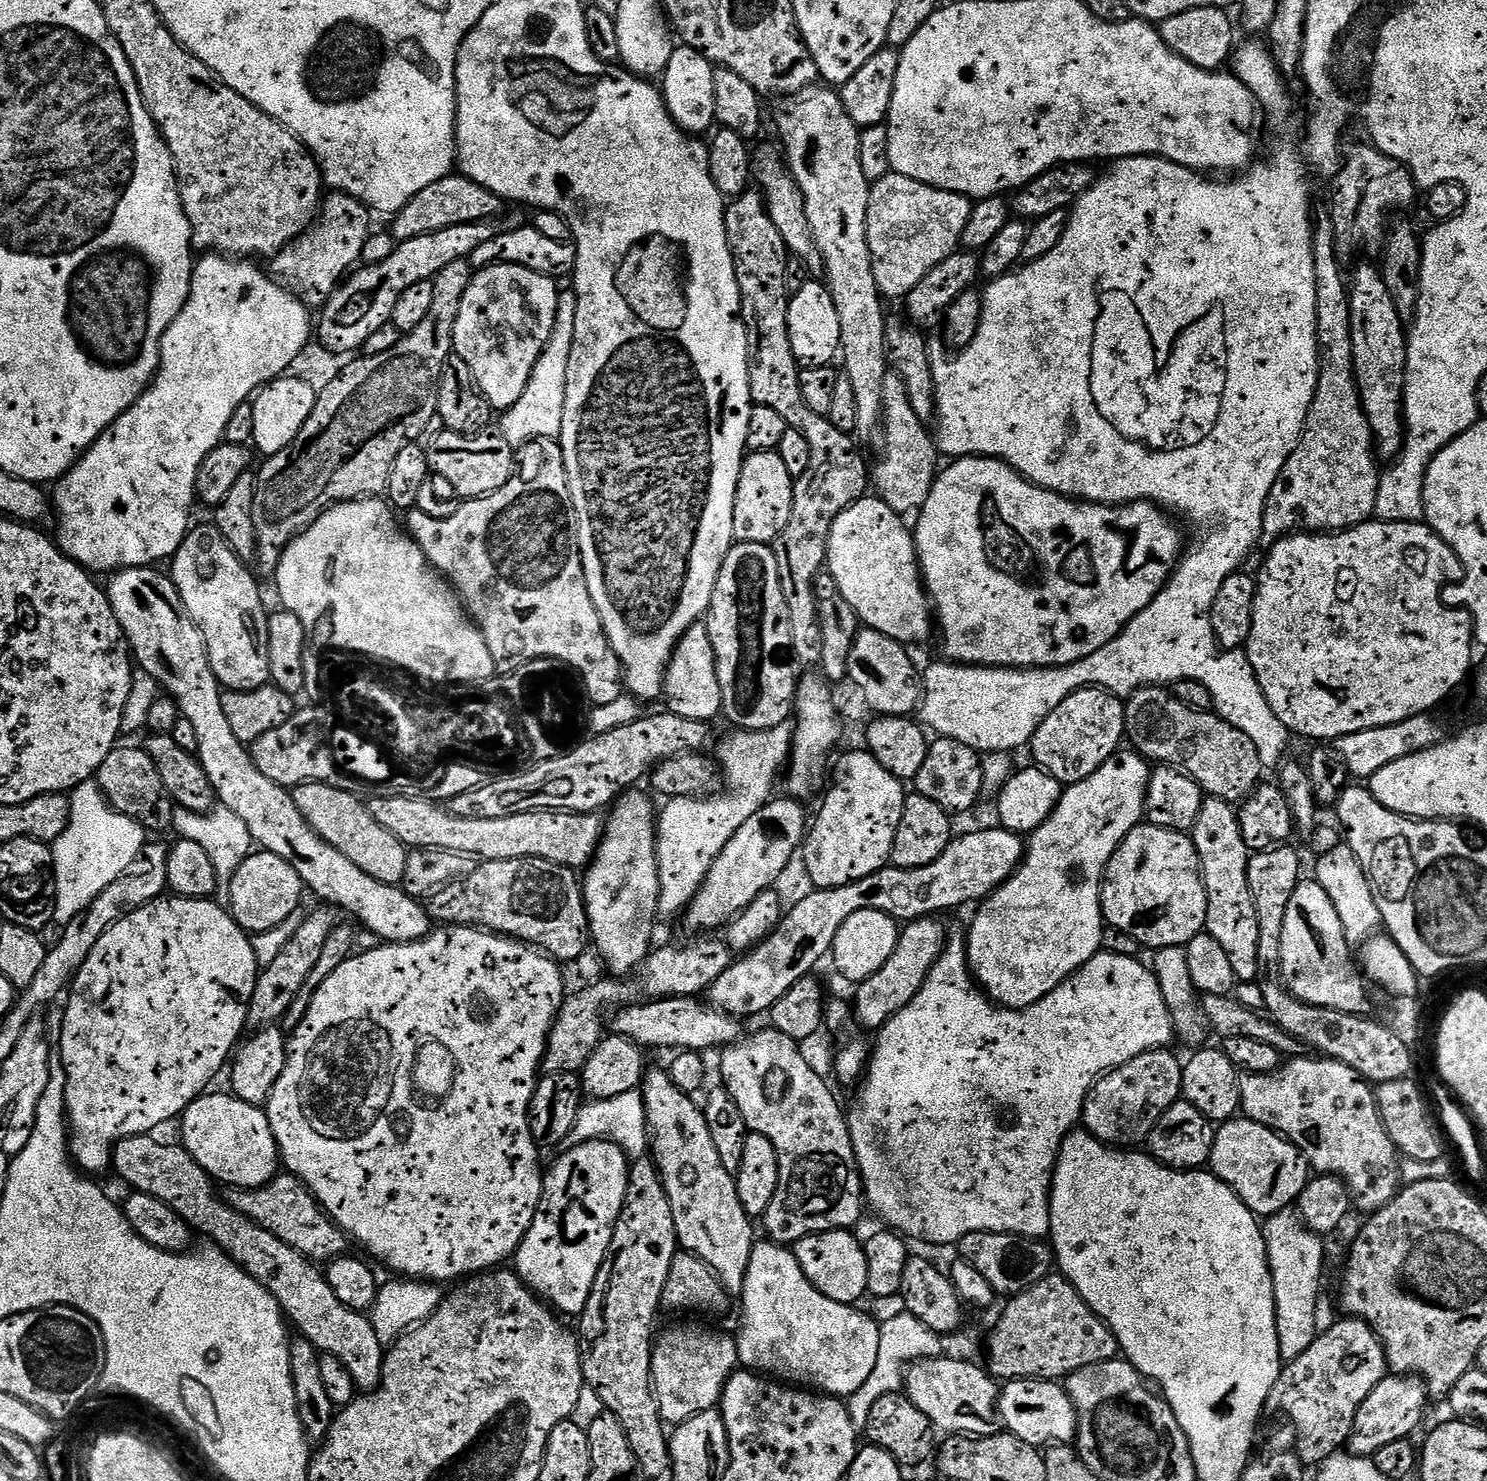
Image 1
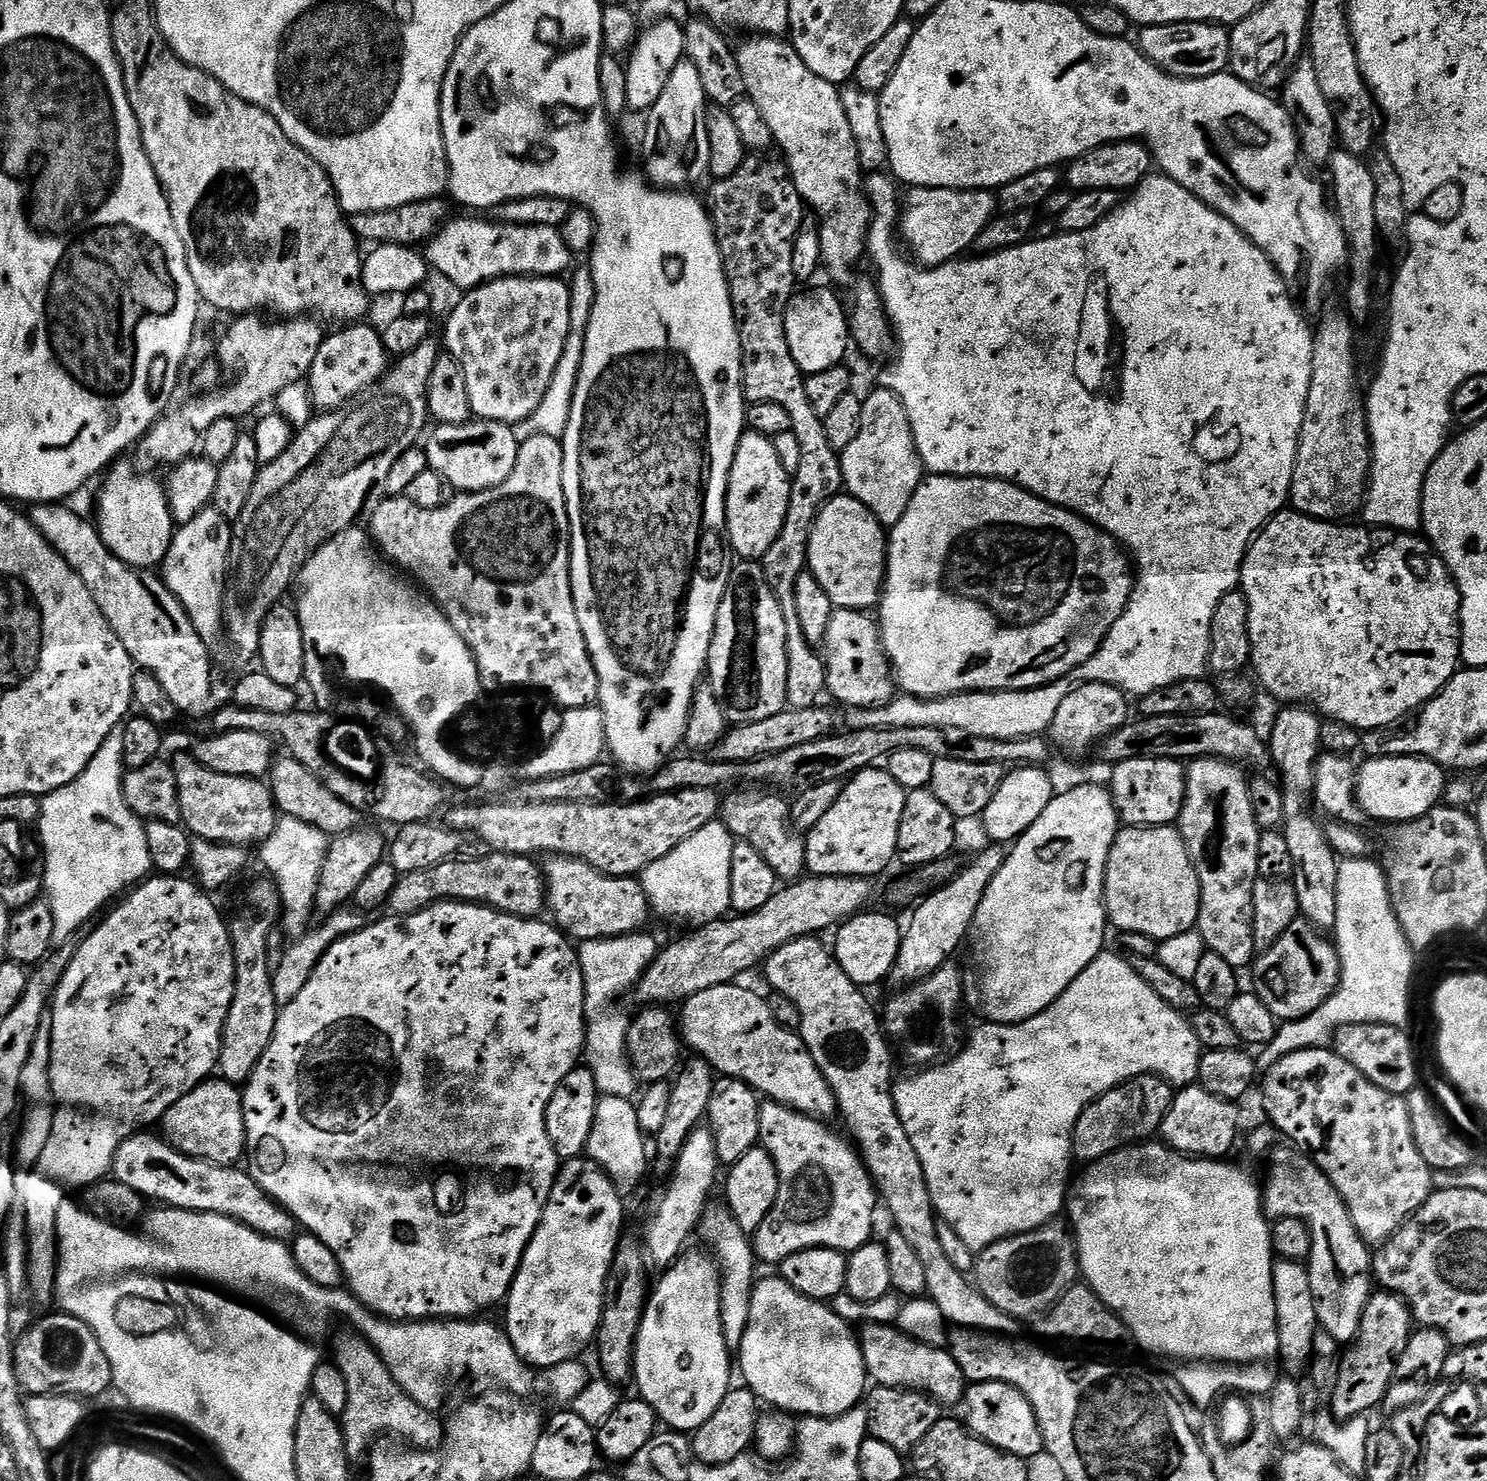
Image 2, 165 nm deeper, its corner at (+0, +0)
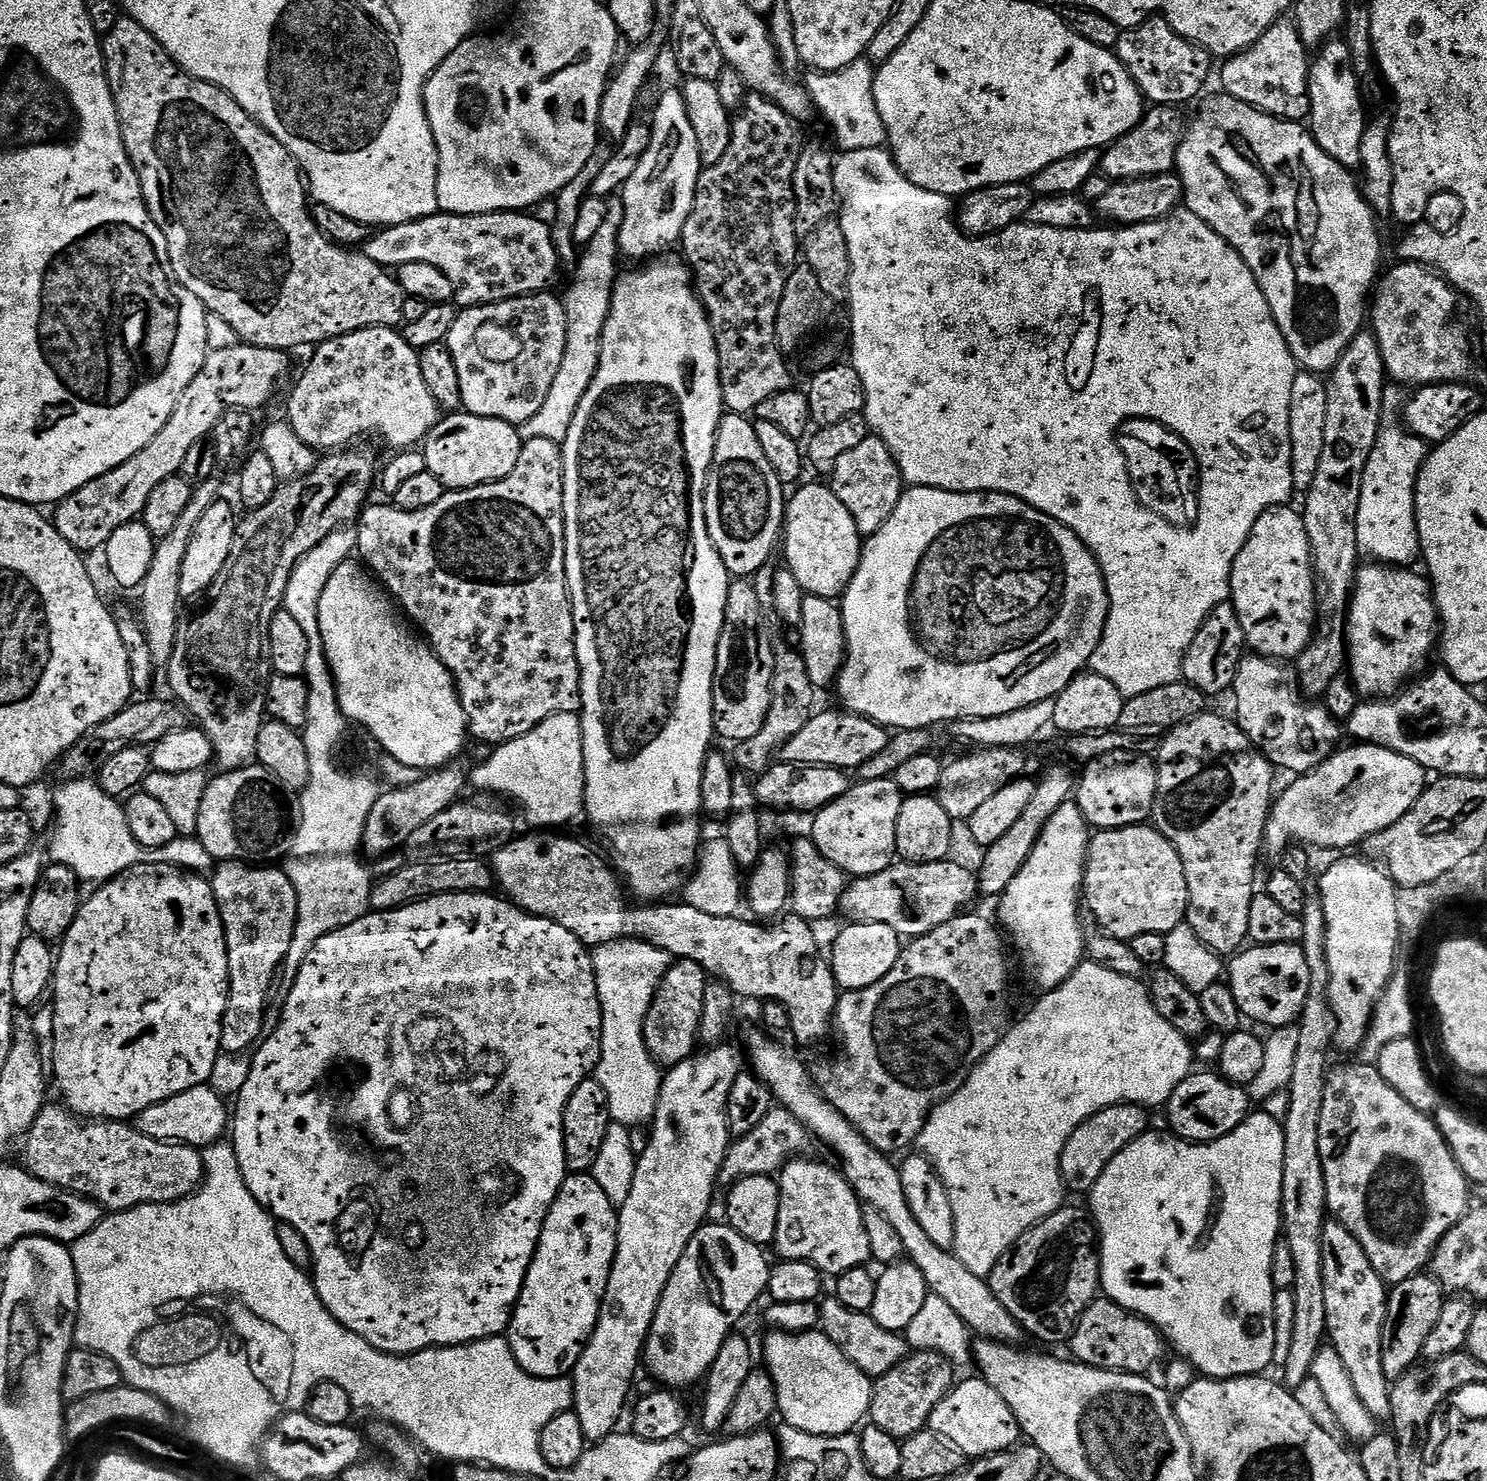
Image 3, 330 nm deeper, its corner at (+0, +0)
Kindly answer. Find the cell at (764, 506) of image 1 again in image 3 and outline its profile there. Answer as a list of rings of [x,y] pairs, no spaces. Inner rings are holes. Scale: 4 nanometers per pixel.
[[[726,414],[720,419],[714,442],[714,458],[704,487],[704,518],[706,530],[714,550],[722,558],[726,570],[736,578],[755,577],[756,571],[773,558],[772,551],[777,551],[782,540],[784,509],[786,507],[786,488],[780,483],[774,466],[762,451],[758,443],[755,423],[744,414]]]

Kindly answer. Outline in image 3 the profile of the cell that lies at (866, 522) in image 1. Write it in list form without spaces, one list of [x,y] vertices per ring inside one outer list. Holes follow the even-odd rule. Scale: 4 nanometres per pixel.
[[[824,482],[816,483],[820,484],[801,483],[795,489],[797,492],[787,497],[782,529],[783,563],[798,578],[807,595],[836,600],[843,597],[858,570],[862,537],[850,510],[838,502],[831,487]]]

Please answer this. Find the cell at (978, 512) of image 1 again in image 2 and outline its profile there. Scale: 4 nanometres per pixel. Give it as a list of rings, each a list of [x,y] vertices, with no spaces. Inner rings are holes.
[[[928,474],[918,490],[914,490],[914,498],[910,498],[906,514],[902,514],[900,521],[890,528],[884,586],[878,605],[880,645],[888,656],[899,691],[909,696],[919,696],[921,700],[937,700],[940,696],[956,696],[960,692],[1021,692],[1043,688],[1070,675],[1102,647],[1106,634],[1110,634],[1114,622],[1122,618],[1126,606],[1131,602],[1133,587],[1134,565],[1129,553],[1079,512],[1060,508],[1006,480]]]

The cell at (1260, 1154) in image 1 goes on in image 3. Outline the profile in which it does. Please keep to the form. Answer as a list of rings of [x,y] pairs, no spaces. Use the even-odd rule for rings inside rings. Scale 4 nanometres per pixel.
[[[1334,1218],[1329,1219],[1324,1226],[1324,1241],[1322,1242],[1322,1278],[1326,1282],[1326,1326],[1328,1327],[1327,1339],[1334,1350],[1338,1350],[1338,1358],[1346,1365],[1350,1380],[1358,1390],[1358,1396],[1366,1405],[1366,1410],[1376,1416],[1377,1421],[1384,1422],[1391,1417],[1390,1410],[1390,1382],[1382,1370],[1382,1330],[1386,1322],[1388,1309],[1388,1293],[1383,1278],[1374,1270],[1370,1258],[1366,1258],[1366,1250]]]

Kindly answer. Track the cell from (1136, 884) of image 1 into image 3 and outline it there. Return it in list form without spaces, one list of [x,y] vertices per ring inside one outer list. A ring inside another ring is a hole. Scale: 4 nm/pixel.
[[[1135,824],[1132,828],[1109,828],[1100,830],[1089,839],[1088,859],[1084,862],[1084,886],[1082,900],[1092,911],[1097,925],[1114,938],[1132,941],[1138,934],[1167,934],[1188,915],[1188,891],[1186,874],[1182,870],[1182,858],[1178,850],[1155,826]]]

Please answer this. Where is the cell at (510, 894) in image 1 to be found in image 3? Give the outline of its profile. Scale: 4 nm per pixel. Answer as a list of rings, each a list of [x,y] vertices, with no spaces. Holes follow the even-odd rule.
[[[465,858],[462,860],[421,860],[405,863],[402,870],[389,876],[381,876],[372,885],[369,909],[374,912],[392,912],[404,908],[429,896],[440,896],[443,892],[486,892],[494,888],[491,867],[483,859]]]

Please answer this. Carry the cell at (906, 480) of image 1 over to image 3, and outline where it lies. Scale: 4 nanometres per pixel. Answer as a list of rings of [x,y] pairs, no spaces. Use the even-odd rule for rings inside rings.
[[[875,434],[868,435],[866,442],[861,442],[855,450],[850,450],[847,454],[842,454],[842,458],[838,458],[838,466],[834,466],[830,477],[830,487],[838,502],[842,502],[846,510],[850,510],[854,526],[864,538],[874,535],[888,521],[890,514],[894,514],[894,506],[898,506],[900,495],[906,490],[904,479],[900,476],[900,467],[894,462],[886,442],[882,442]]]

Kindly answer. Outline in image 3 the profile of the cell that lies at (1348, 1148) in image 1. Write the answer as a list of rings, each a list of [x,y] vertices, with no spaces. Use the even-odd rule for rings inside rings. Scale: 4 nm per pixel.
[[[1353,1062],[1353,1064],[1344,1064],[1341,1068],[1333,1067],[1329,1071],[1328,1091],[1322,1102],[1318,1150],[1326,1178],[1328,1212],[1338,1223],[1346,1226],[1346,1230],[1350,1230],[1350,1234],[1354,1234],[1354,1238],[1358,1238],[1362,1250],[1366,1250],[1366,1258],[1370,1258],[1374,1270],[1383,1278],[1385,1285],[1395,1286],[1406,1282],[1406,1278],[1417,1275],[1423,1269],[1420,1267],[1423,1264],[1425,1267],[1431,1261],[1438,1242],[1442,1242],[1442,1238],[1448,1231],[1470,1211],[1470,1182],[1462,1174],[1450,1146],[1444,1141],[1438,1130],[1435,1119],[1429,1113],[1414,1110],[1414,1106],[1410,1106],[1410,1102],[1406,1102],[1406,1098],[1402,1098],[1402,1094],[1398,1094],[1398,1090],[1394,1090],[1394,1086],[1390,1086],[1390,1082],[1386,1082],[1386,1078],[1382,1078],[1379,1068],[1375,1064]]]

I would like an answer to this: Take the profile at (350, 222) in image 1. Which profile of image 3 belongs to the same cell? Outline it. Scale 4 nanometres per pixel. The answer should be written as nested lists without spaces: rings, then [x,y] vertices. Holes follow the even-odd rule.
[[[243,342],[226,350],[209,351],[202,370],[194,374],[194,382],[182,390],[182,398],[178,398],[166,426],[162,426],[162,430],[158,430],[158,434],[154,434],[134,458],[122,462],[122,466],[102,474],[102,478],[94,482],[86,482],[86,486],[55,505],[54,523],[58,534],[62,534],[62,538],[66,538],[66,542],[81,554],[99,553],[110,542],[114,530],[143,517],[151,492],[161,482],[166,482],[166,478],[180,475],[182,461],[186,459],[190,446],[211,437],[225,410],[257,410],[271,400],[276,387],[288,376],[288,358],[288,352]]]

